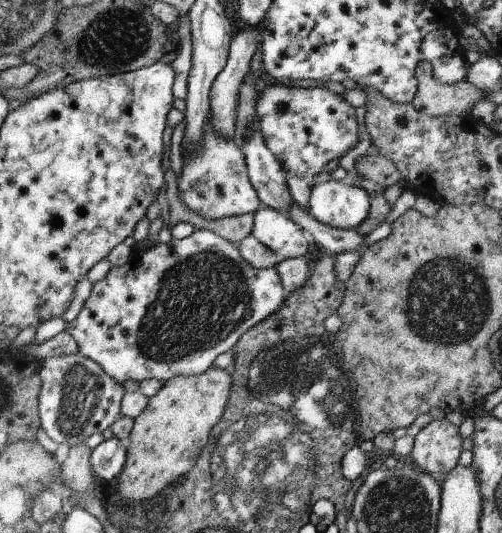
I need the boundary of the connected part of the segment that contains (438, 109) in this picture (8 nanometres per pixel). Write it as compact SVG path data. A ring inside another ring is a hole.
M420 63L415 68L415 75L418 78L418 90L412 104L415 110L428 117L445 115L463 117L472 112L477 100L486 99L469 81L443 85L433 77L429 63Z

